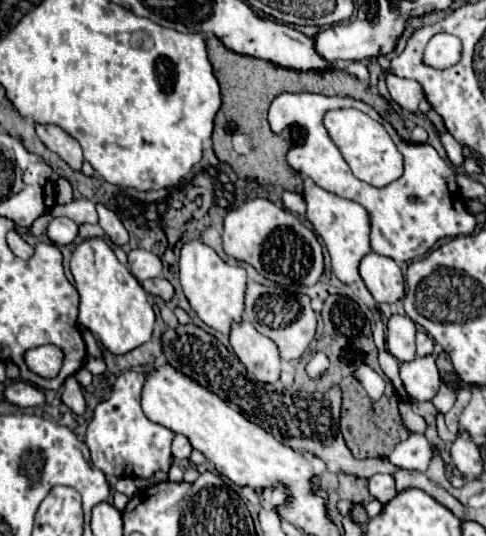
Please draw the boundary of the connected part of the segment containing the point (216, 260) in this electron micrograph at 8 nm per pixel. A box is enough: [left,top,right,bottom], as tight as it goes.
[179,240,247,334]

